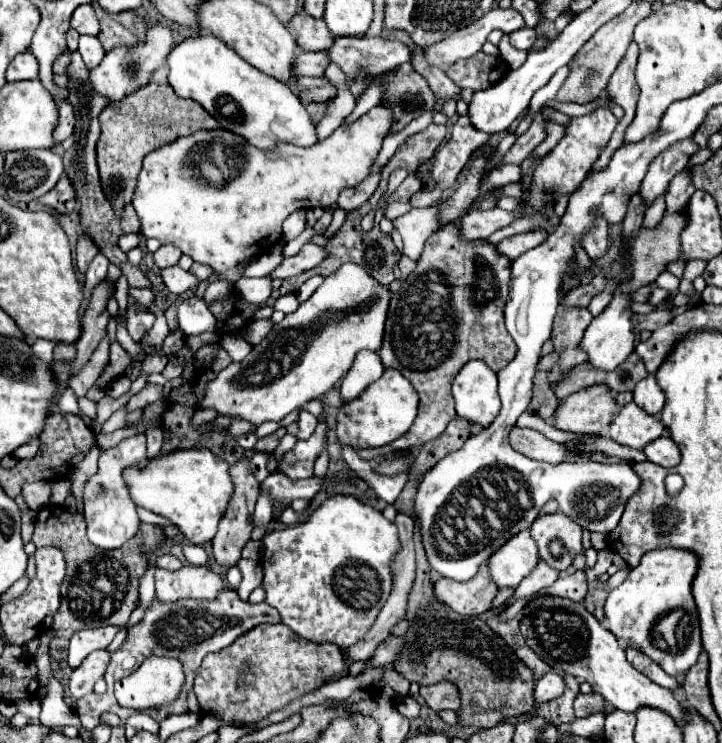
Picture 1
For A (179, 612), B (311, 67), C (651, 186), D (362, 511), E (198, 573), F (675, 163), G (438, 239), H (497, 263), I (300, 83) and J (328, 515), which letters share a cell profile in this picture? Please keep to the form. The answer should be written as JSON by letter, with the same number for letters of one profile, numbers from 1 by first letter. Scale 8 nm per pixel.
{"A":1,"B":2,"C":3,"D":4,"E":5,"F":3,"G":6,"H":6,"I":7,"J":4}

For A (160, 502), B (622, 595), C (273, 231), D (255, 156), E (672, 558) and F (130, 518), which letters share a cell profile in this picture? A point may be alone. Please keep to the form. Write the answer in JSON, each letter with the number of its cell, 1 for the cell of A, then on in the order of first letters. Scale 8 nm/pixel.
{"A":1,"B":2,"C":3,"D":3,"E":2,"F":4}

